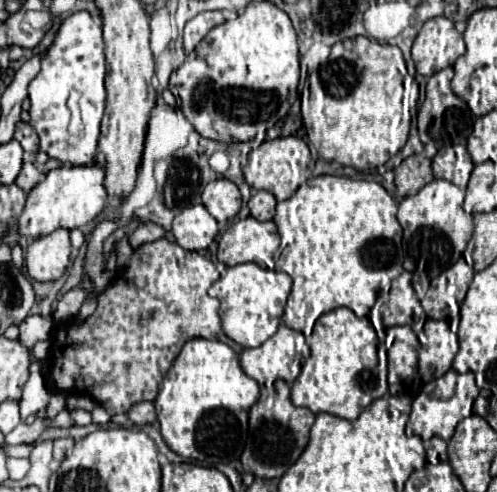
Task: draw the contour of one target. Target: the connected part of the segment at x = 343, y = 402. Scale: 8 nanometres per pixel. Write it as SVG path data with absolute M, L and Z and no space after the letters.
M337 308L323 314L306 339L310 356L305 360L301 374L291 386L291 402L305 406L313 414L327 412L345 420L355 420L363 408L387 394L387 384L379 382L375 362L365 358L365 350L377 346L377 334L369 318L357 318L349 308Z

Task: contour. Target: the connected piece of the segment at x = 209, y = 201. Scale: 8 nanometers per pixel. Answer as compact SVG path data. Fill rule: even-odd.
M219 178L219 180L209 182L205 186L201 198L203 198L203 204L205 204L207 212L217 222L225 222L225 220L233 218L241 208L241 192L227 178Z

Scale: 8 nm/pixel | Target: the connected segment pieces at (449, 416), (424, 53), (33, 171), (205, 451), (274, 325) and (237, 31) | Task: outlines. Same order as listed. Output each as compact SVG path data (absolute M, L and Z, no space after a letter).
M449 370L445 376L425 384L421 394L413 400L413 408L411 408L409 422L405 427L405 434L421 436L423 442L429 442L433 436L449 440L453 436L459 420L472 415L473 403L479 392L480 389L476 385L473 372L459 374L455 370Z
M445 16L427 20L413 42L413 62L423 76L433 76L437 70L453 66L461 54L465 54L463 36Z
M25 162L15 182L17 182L19 188L23 188L25 192L29 192L39 182L39 170L31 162Z
M193 338L185 342L155 398L161 434L167 446L183 456L213 466L219 462L239 464L247 442L247 416L259 398L259 386L239 364L239 356L219 340Z
M279 236L279 248L273 254L275 264L271 269L274 270L263 270L253 262L245 270L245 264L237 264L237 266L231 266L227 270L227 274L223 278L219 278L209 290L209 296L217 298L219 304L221 304L219 306L219 318L221 318L225 334L231 340L235 340L237 344L241 344L241 340L243 342L249 340L253 344L263 344L279 328L283 308L285 308L292 287L290 276L287 276L285 272L275 272L279 256L281 256L281 236Z
M251 2L235 20L223 22L207 32L207 36L195 46L193 54L189 54L183 66L173 74L171 90L181 98L181 112L203 138L233 144L253 140L259 126L261 130L275 126L295 102L297 84L299 50L289 16L283 10L277 10L271 2Z

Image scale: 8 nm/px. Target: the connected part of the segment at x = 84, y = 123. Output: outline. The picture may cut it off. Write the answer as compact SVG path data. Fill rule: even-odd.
M87 10L75 12L61 20L59 30L55 34L53 44L47 48L45 58L41 58L41 70L29 84L29 116L31 126L35 134L39 136L39 146L49 154L49 158L55 158L63 164L73 166L85 166L93 162L93 156L97 152L97 138L99 138L99 124L105 110L105 54L103 54L103 30Z

